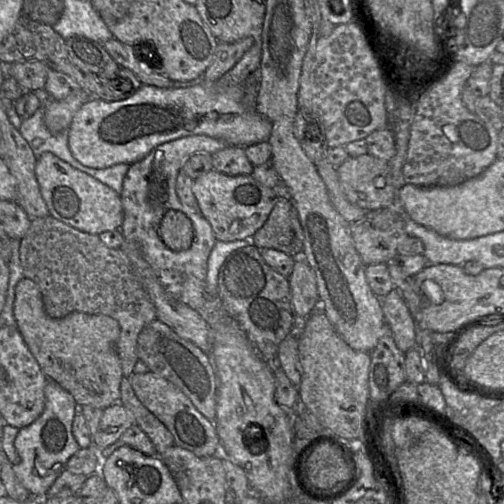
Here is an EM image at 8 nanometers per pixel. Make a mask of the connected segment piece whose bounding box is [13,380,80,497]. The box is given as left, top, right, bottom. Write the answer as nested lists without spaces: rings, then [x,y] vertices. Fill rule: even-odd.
[[[48,380],[43,412],[34,422],[20,428],[14,440],[19,462],[13,465],[13,471],[31,497],[45,497],[67,460],[80,449],[72,433],[75,414],[76,401],[73,396],[55,381]]]

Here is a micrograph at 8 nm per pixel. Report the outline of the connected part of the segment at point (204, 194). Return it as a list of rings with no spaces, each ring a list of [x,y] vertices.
[[[214,169],[194,179],[192,191],[197,200],[200,214],[211,225],[216,240],[222,242],[251,239],[264,225],[278,199],[273,189],[262,185],[251,175],[230,176]]]

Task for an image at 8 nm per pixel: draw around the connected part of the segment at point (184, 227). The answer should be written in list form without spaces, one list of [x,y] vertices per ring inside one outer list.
[[[169,210],[162,218],[160,237],[172,251],[188,249],[194,238],[191,220],[180,211]]]

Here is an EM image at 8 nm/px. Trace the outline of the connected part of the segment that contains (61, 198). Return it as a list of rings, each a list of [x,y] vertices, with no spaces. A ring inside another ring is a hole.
[[[51,152],[37,159],[35,173],[49,215],[80,231],[99,235],[120,229],[123,207],[120,194],[92,176],[74,168]]]

